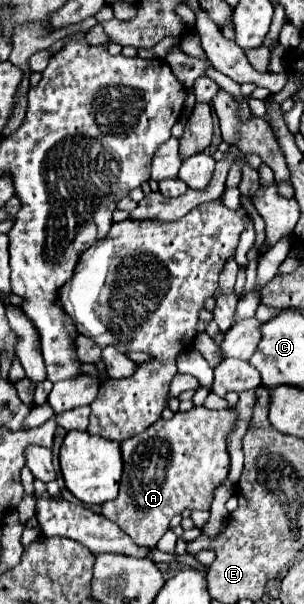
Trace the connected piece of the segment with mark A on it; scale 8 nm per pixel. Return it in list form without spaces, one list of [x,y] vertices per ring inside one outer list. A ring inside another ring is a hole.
[[[192,407],[186,413],[176,413],[170,421],[160,419],[150,425],[146,431],[120,443],[124,473],[120,481],[120,493],[114,501],[102,505],[102,515],[114,521],[126,535],[138,545],[156,547],[158,539],[168,531],[170,519],[180,515],[184,509],[210,509],[216,487],[228,477],[230,471],[230,453],[228,453],[228,435],[236,429],[236,411],[210,411],[206,407]]]

